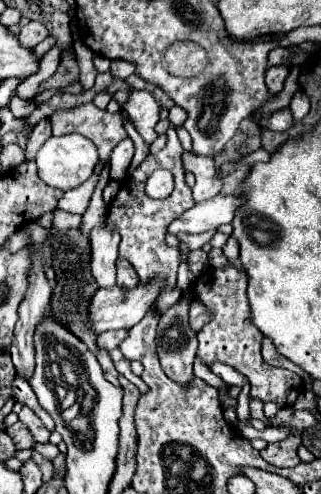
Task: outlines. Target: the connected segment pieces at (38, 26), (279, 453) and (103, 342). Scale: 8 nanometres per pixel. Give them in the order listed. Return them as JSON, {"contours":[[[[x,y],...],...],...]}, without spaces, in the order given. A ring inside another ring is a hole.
{"contours":[[[[29,21],[19,33],[19,41],[21,41],[23,47],[35,47],[45,37],[47,37],[47,27],[39,21]]],[[[289,435],[279,443],[271,443],[260,454],[269,464],[279,468],[291,468],[299,464],[297,449],[301,445],[299,435]]],[[[121,329],[121,331],[105,331],[105,333],[101,333],[97,337],[97,345],[103,347],[103,349],[107,349],[107,351],[111,351],[111,349],[119,347],[119,343],[127,337],[127,333],[129,333],[127,329]]]]}

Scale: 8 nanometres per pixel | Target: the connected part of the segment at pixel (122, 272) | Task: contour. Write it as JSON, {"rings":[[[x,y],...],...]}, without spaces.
{"rings":[[[119,259],[117,261],[117,285],[121,287],[133,287],[137,285],[137,273],[133,269],[133,265],[129,265],[129,261],[123,261]]]}

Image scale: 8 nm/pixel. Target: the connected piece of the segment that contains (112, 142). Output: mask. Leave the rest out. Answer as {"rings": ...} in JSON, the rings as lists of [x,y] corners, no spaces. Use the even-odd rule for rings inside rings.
{"rings":[[[85,103],[81,107],[75,107],[73,111],[57,111],[51,117],[53,135],[67,135],[67,133],[81,133],[87,139],[91,139],[101,157],[101,165],[107,167],[113,147],[129,137],[123,123],[121,113],[109,113],[97,109],[93,103]]]}

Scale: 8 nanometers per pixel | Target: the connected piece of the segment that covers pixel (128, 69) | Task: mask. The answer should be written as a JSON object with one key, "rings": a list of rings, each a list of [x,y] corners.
{"rings":[[[111,61],[111,75],[119,79],[127,79],[133,73],[133,65],[129,61]]]}

